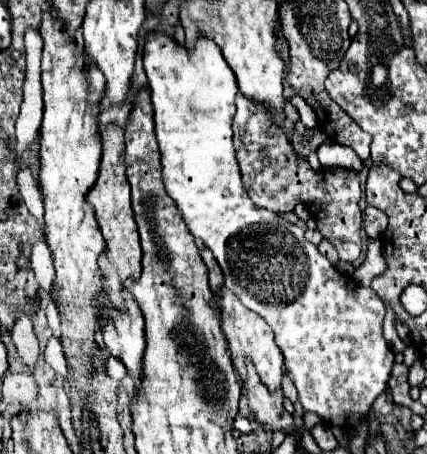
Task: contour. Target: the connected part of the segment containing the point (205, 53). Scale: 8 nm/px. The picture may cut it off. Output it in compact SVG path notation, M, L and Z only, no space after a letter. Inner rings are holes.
M147 32L143 62L151 88L155 134L167 194L177 204L191 234L203 240L215 254L215 260L225 274L225 286L273 328L275 342L285 356L289 376L297 386L303 408L319 414L333 426L355 428L367 418L373 400L385 390L395 362L393 350L383 338L385 304L373 288L363 288L341 274L323 254L319 254L317 246L305 240L299 226L275 212L253 206L243 190L233 148L231 124L235 116L235 96L239 92L237 78L219 46L211 38L199 36L195 50L189 52L163 32Z

